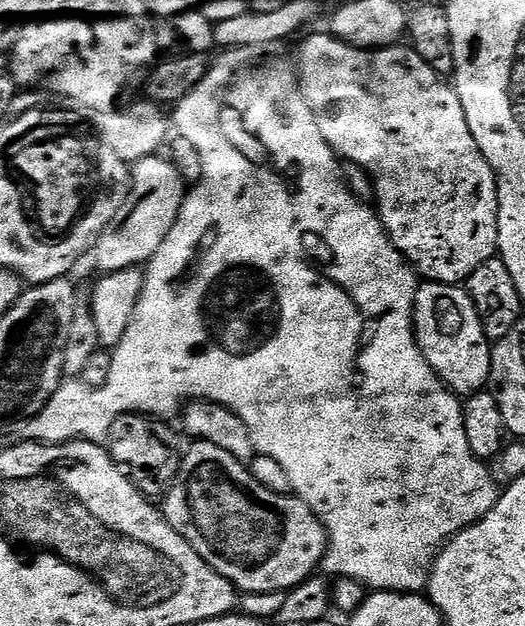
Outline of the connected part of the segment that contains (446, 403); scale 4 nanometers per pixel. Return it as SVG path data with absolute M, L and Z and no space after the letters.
M268 44L222 51L221 57L210 63L209 73L203 82L199 82L187 98L176 104L171 124L177 136L185 136L187 142L195 142L199 162L203 162L201 181L186 191L171 234L167 234L163 246L155 250L144 269L143 294L135 306L127 334L123 334L123 342L112 349L113 361L107 382L103 382L101 388L92 388L82 384L80 379L66 379L57 387L51 402L47 402L43 410L20 425L20 439L35 444L66 444L72 440L90 440L93 444L101 444L108 437L111 426L115 426L115 418L120 416L136 414L170 418L177 411L178 415L188 400L229 408L243 418L243 426L251 430L254 449L260 455L275 458L275 462L283 466L284 472L291 477L296 496L321 519L325 533L329 535L329 549L321 560L326 577L357 580L366 589L378 592L421 594L426 591L429 574L433 571L434 553L492 510L499 495L499 480L486 461L471 454L467 430L463 430L465 410L462 401L439 379L435 370L431 370L417 345L417 336L413 332L413 303L419 287L417 273L390 242L380 215L370 205L360 204L350 194L341 176L339 157L327 138L319 134L311 106L305 104L294 61L290 57L288 60L281 50L281 44Z

